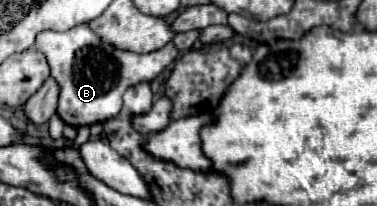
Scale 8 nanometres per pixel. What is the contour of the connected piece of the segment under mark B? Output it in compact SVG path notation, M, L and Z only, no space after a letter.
M79 24L67 32L41 32L37 34L35 48L47 56L51 76L59 86L57 116L73 128L91 126L117 116L123 106L125 90L139 82L151 82L179 54L173 42L143 56L129 50L119 50L103 42L87 24Z

